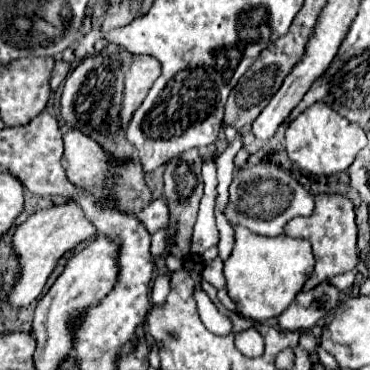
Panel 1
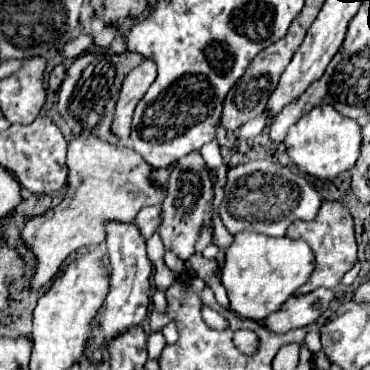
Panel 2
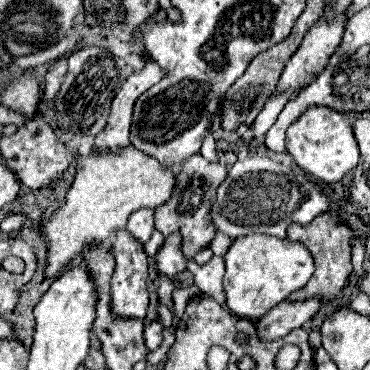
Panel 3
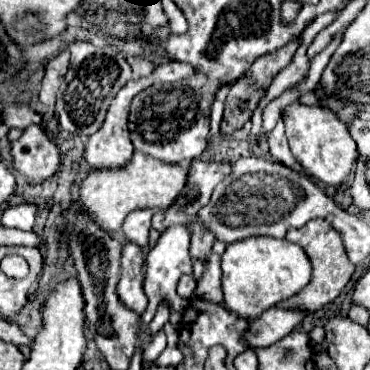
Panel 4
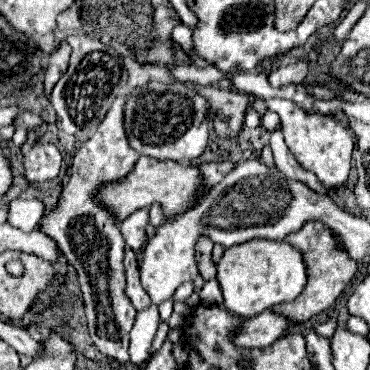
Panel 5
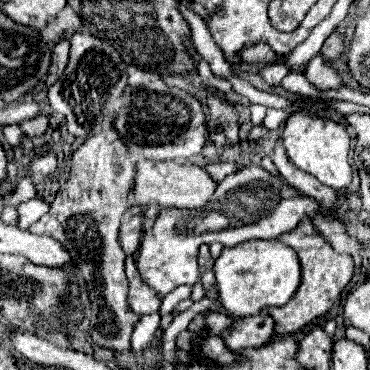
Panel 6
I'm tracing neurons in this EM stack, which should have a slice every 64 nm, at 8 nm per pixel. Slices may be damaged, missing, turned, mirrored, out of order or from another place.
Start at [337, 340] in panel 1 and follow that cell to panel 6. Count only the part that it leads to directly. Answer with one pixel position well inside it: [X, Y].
[350, 361]

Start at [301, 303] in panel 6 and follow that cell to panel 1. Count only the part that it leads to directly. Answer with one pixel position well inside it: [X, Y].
[332, 230]

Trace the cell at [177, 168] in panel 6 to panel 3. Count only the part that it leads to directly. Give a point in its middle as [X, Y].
[108, 187]

